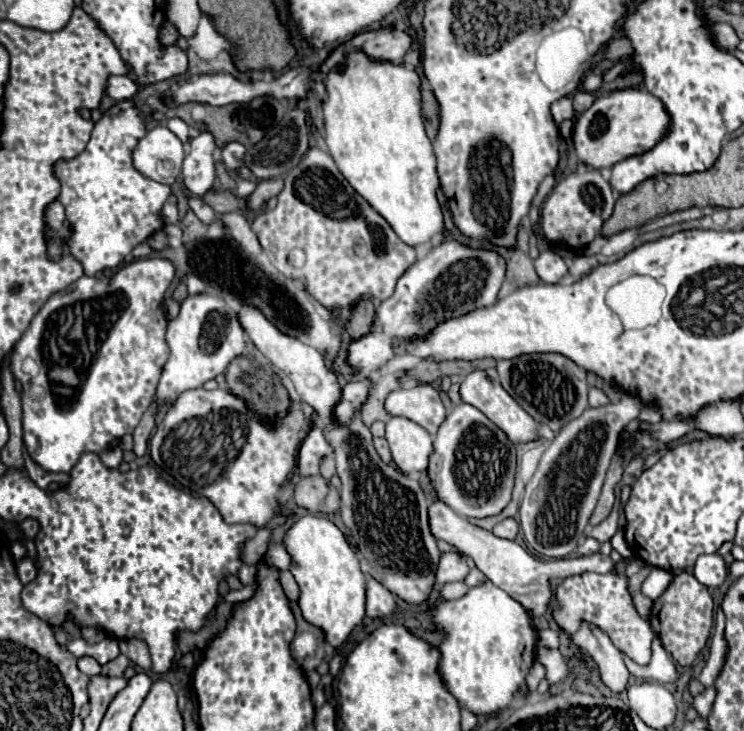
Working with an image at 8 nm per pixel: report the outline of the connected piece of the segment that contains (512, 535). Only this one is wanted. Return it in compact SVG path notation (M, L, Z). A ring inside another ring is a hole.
M504 519L500 521L494 531L492 531L496 537L502 537L502 539L516 539L518 535L518 523L514 519Z

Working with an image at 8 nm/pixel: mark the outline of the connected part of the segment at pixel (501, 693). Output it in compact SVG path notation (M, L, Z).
M486 581L480 587L472 587L462 599L438 603L434 623L444 631L440 645L442 679L460 707L476 715L492 715L506 709L534 663L536 631L530 613L502 589Z

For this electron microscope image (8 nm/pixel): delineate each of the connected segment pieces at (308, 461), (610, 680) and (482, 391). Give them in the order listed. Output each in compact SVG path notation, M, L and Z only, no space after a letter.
M312 423L308 435L302 439L298 449L298 475L300 477L320 475L320 461L324 455L330 455L330 453L332 453L332 447L324 437L322 425Z
M584 623L580 631L570 637L570 641L580 649L586 649L586 653L596 661L600 679L610 691L622 693L626 689L630 673L624 665L622 653L614 647L608 635L604 635L598 627Z
M472 371L464 377L464 381L460 383L460 399L472 407L478 407L494 425L498 425L512 443L522 443L522 441L532 441L536 439L536 429L538 429L538 423L504 391L504 387L490 379L486 375L486 371Z

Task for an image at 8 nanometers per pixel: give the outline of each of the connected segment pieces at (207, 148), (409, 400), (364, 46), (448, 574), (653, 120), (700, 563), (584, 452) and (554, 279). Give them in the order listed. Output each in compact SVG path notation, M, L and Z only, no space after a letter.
M204 131L196 139L190 141L190 153L184 159L182 173L184 173L184 185L194 197L202 197L216 179L214 171L214 137Z
M418 383L392 391L386 399L386 411L390 415L412 419L414 423L422 425L432 437L438 433L438 427L446 417L440 393L428 383Z
M382 29L382 31L358 33L350 43L360 47L372 59L402 63L406 51L412 45L412 39L410 39L410 35L406 31Z
M450 551L444 553L440 557L440 565L438 565L438 573L436 573L436 581L440 585L444 583L454 583L454 581L464 581L468 575L468 565L466 559L458 553L458 551Z
M622 89L600 95L576 121L572 129L572 145L580 163L602 169L652 149L668 131L670 115L664 105L644 89Z
M718 553L700 555L696 565L694 565L694 577L708 589L720 587L728 577L726 561Z
M624 393L618 403L596 409L588 407L578 419L572 419L558 431L544 451L534 477L528 481L520 505L520 527L534 553L560 559L576 551L578 539L584 535L584 527L600 497L610 459L618 447L620 431L638 417L640 409L642 403L630 399L630 393Z
M542 251L538 255L538 259L534 261L534 267L536 267L536 273L538 277L544 281L544 283L558 283L562 277L568 275L568 267L564 263L564 259L554 253L554 251Z

